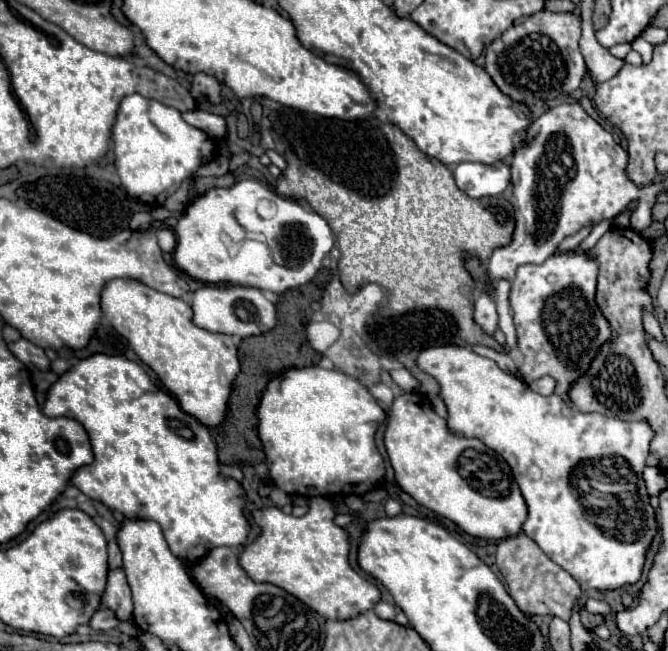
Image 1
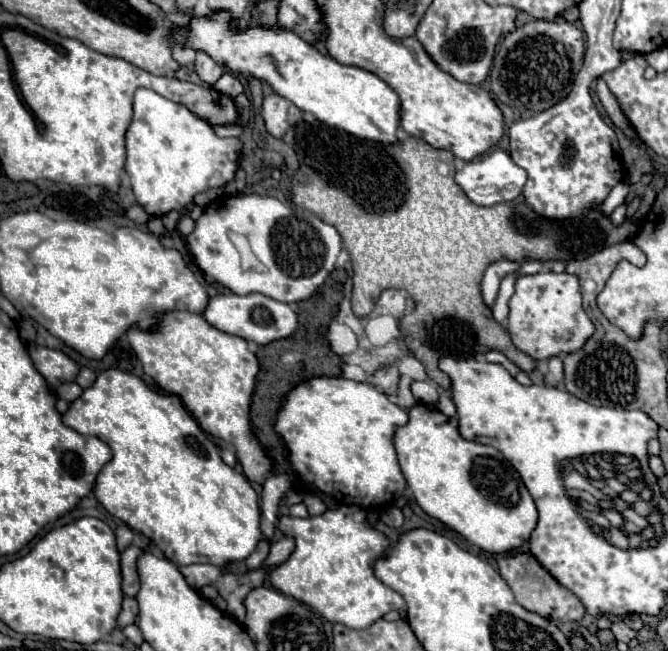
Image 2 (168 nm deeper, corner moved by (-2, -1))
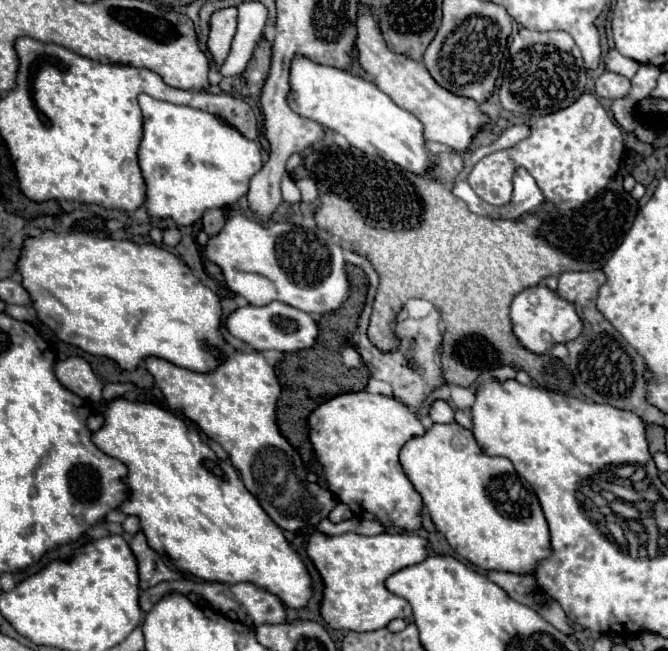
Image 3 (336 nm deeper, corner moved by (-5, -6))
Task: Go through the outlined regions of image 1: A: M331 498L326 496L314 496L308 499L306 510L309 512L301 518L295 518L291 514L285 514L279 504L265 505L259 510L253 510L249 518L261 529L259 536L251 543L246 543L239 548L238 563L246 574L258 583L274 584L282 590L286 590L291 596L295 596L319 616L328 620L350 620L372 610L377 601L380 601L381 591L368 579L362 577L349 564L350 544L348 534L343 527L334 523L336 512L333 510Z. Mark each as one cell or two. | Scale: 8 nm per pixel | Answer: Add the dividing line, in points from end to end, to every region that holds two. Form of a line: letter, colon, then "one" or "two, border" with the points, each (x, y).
A: one

